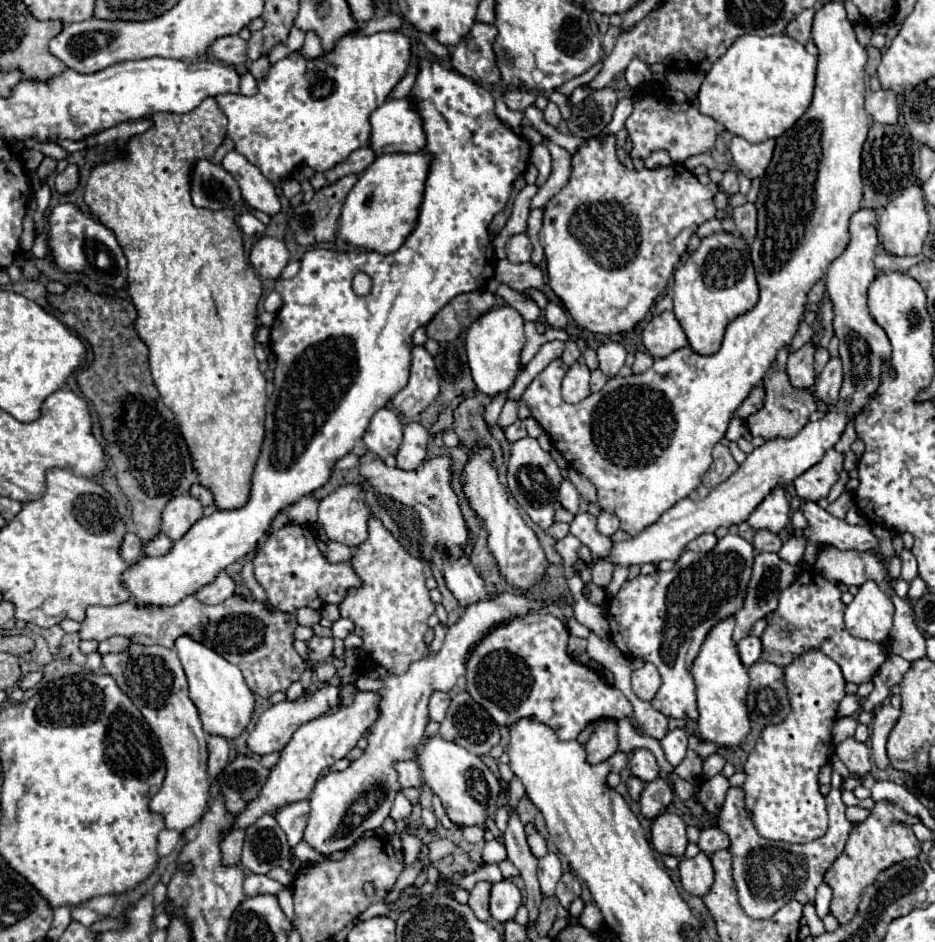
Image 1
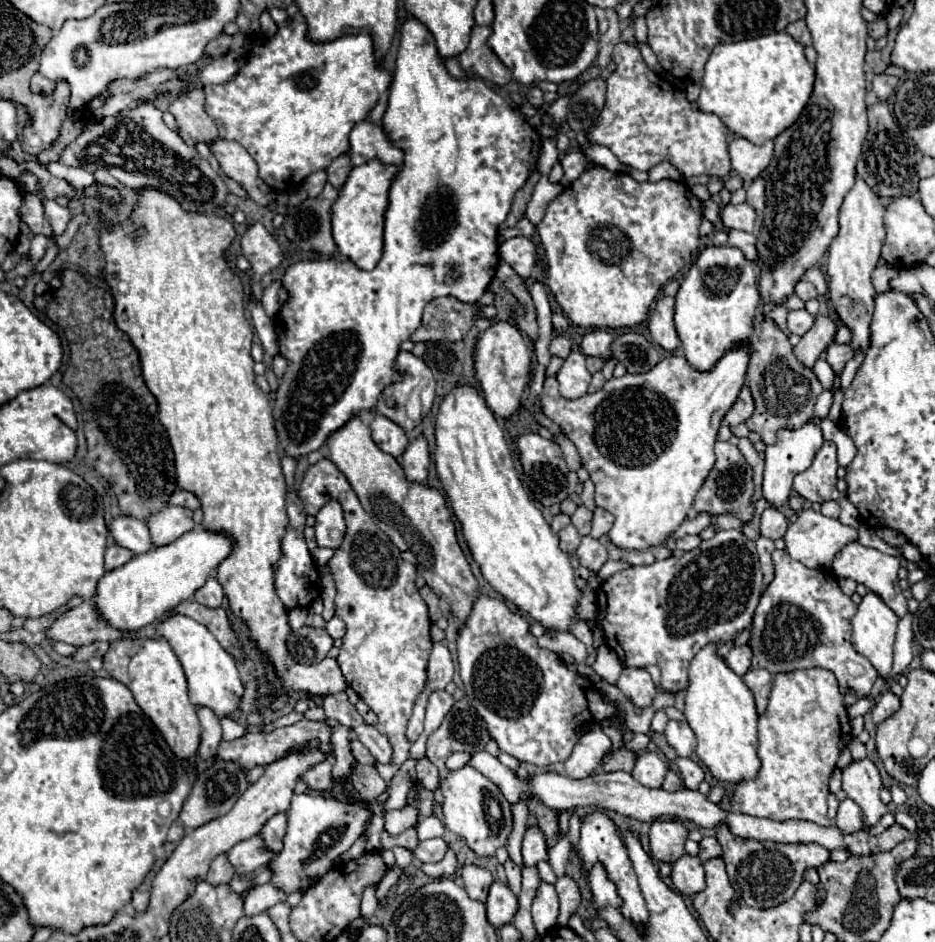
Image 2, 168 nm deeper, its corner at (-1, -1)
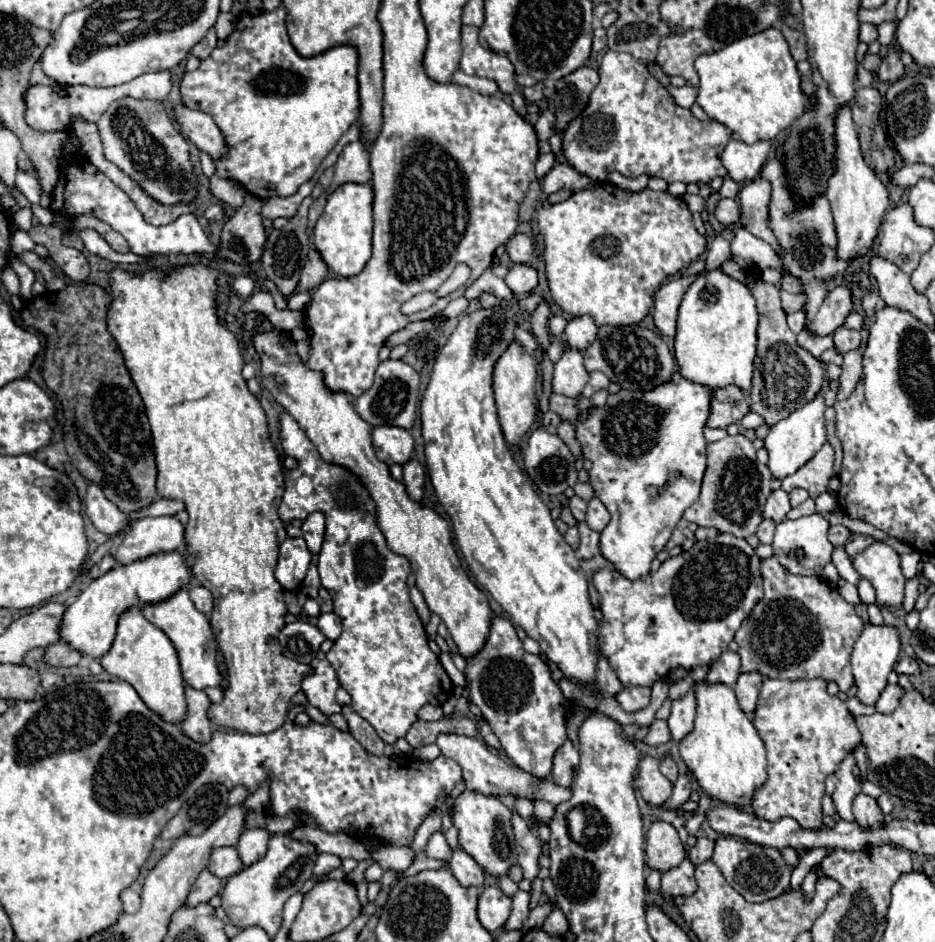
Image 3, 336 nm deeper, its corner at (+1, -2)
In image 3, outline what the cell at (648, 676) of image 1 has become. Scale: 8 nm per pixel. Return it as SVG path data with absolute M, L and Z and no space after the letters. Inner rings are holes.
M626 686L620 694L616 694L616 700L626 712L642 710L650 704L650 688L646 686Z

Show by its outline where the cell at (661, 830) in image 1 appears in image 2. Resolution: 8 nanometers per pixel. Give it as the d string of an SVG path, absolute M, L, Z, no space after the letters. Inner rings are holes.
M654 821L652 827L650 827L650 851L652 851L652 857L656 861L666 861L666 863L678 861L686 853L684 851L686 837L688 837L688 829L680 821Z

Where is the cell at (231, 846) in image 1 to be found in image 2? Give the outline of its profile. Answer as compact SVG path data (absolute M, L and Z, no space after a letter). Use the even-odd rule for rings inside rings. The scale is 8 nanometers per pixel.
M218 855L214 863L210 865L210 871L206 875L206 883L210 885L226 885L234 877L234 867L228 863L226 855Z

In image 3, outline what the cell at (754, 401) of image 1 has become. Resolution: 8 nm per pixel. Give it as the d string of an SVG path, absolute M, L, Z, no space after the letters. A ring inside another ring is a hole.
M738 386L718 388L712 396L712 412L708 418L710 428L728 428L730 424L742 420L750 412L744 392Z

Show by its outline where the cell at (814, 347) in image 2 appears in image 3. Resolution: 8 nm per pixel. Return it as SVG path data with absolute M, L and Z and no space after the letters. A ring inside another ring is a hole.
M838 286L832 290L816 316L808 322L808 330L816 336L830 336L838 326L844 324L844 318L852 310L852 298L850 298L850 288L848 286Z

